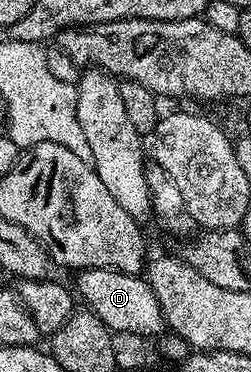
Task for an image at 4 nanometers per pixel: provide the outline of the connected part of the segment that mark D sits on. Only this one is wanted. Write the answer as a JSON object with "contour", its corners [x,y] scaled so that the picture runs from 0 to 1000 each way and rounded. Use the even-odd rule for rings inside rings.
{"contour":[[[331,726],[307,739],[303,790],[442,892],[542,892],[614,903],[649,884],[645,831],[578,745],[482,737],[474,726]]]}

